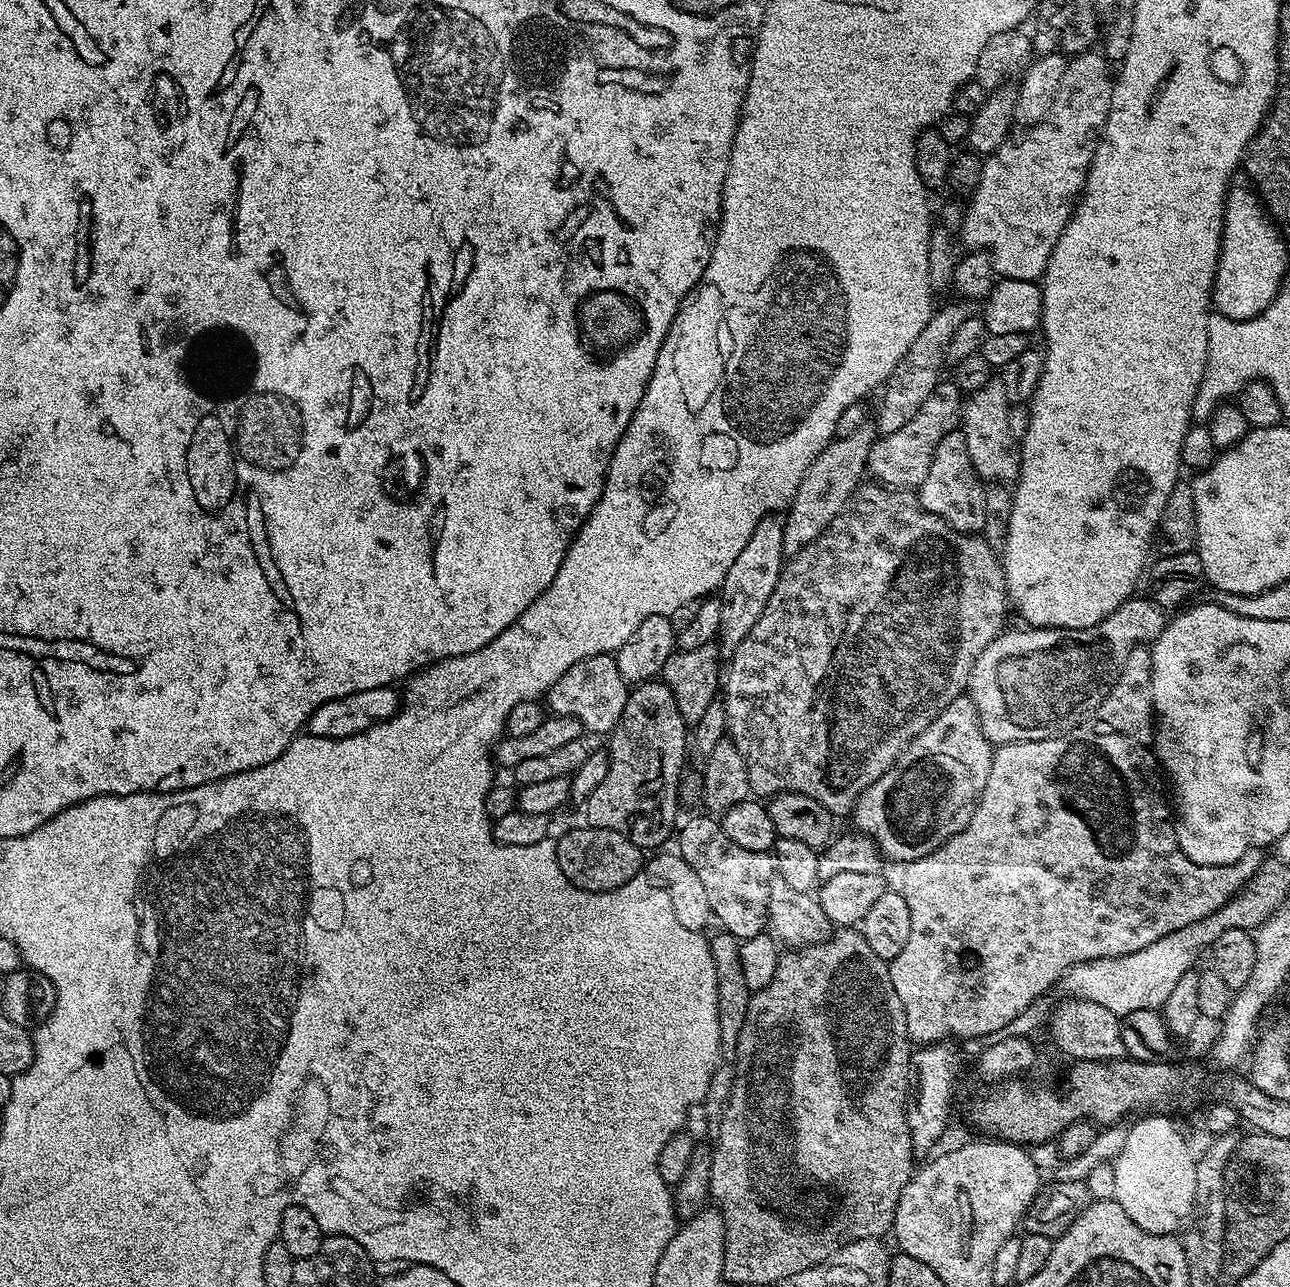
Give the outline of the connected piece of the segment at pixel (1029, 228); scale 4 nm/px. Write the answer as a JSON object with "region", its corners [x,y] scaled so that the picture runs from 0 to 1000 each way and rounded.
{"region":[[[847,39],[845,40],[838,40],[836,44],[830,44],[828,47],[828,54],[825,58],[825,64],[822,69],[821,75],[816,79],[815,85],[812,86],[812,90],[802,98],[798,99],[797,103],[791,107],[788,112],[785,110],[779,110],[774,117],[769,119],[760,128],[760,141],[755,151],[750,156],[747,162],[747,174],[745,176],[743,183],[745,187],[750,189],[750,192],[753,194],[762,194],[767,197],[769,201],[769,210],[773,215],[779,218],[802,218],[805,218],[809,214],[811,207],[814,204],[814,197],[817,197],[817,191],[820,191],[820,185],[823,185],[823,179],[826,179],[829,171],[831,169],[831,166],[834,164],[834,157],[837,154],[838,149],[840,148],[840,142],[843,141],[843,133],[847,128],[847,124],[850,119],[850,115],[852,113],[856,105],[856,99],[857,98],[857,92],[860,85],[860,79],[862,78],[862,67],[864,64],[864,56],[860,54],[860,47],[857,46],[852,40]]]}

